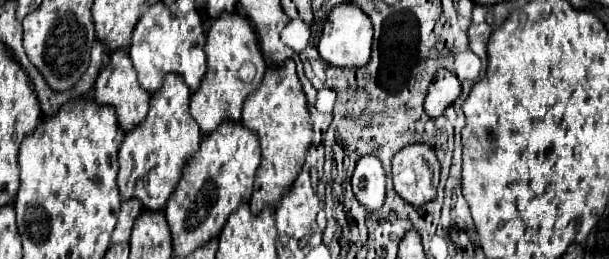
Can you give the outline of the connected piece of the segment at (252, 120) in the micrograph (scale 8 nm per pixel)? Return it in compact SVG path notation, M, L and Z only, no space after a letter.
M286 60L286 64L276 70L266 70L260 88L256 88L244 100L242 122L262 140L262 162L258 166L254 192L250 198L250 208L258 214L264 206L276 208L280 196L286 192L286 188L290 188L290 182L298 174L304 152L310 146L312 124L308 120L308 104L296 74L294 60Z

